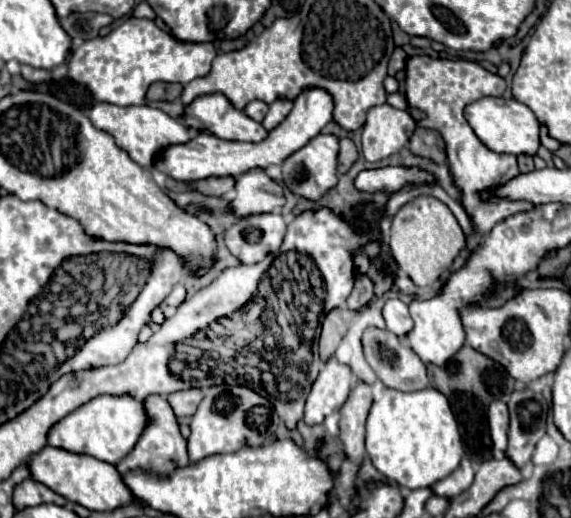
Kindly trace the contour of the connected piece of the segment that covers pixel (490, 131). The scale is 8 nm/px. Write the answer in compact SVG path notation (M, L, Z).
M482 98L472 102L464 110L466 120L470 122L476 136L494 152L506 154L530 154L534 156L540 148L540 134L538 134L538 118L534 112L518 100L504 100L504 98Z

